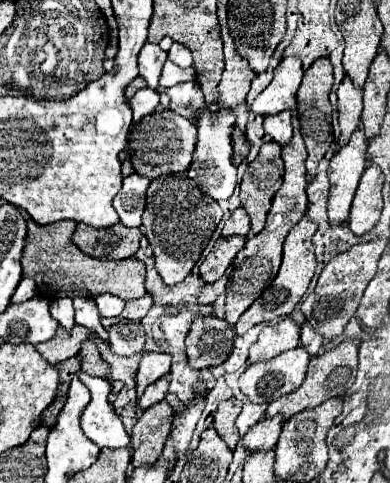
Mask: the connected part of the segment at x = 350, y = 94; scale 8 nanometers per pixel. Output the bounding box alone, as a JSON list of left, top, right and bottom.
[337,77,363,145]

